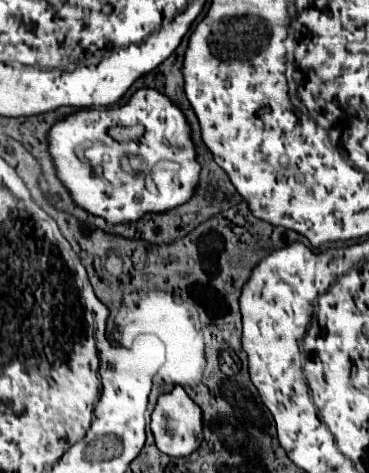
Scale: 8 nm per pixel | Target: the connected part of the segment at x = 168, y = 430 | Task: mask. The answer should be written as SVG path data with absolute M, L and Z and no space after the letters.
M176 385L170 393L160 395L158 405L156 405L154 413L152 413L150 429L152 429L154 437L156 437L156 447L162 453L166 453L170 457L188 457L200 447L202 437L204 437L202 409L190 399L190 395L180 385Z

